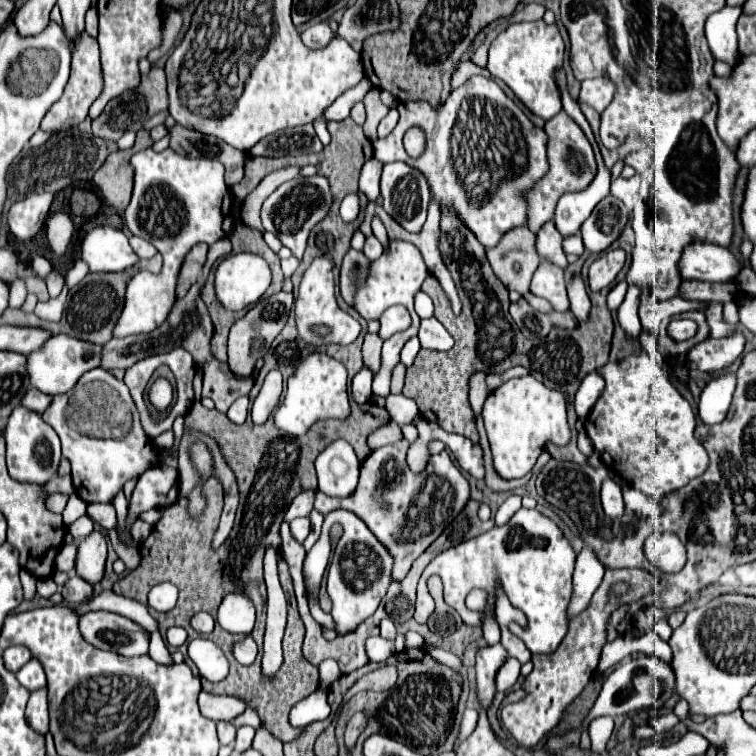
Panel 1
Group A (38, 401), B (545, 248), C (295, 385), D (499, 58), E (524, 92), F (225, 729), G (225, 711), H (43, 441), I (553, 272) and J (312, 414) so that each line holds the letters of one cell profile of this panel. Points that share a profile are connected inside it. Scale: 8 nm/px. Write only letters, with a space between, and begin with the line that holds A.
A
B
C J
D E
F
G
H
I

